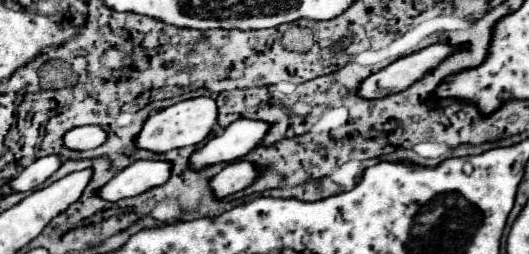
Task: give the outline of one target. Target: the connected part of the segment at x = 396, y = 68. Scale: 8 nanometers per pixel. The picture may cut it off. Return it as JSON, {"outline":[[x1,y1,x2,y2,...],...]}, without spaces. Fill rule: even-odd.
{"outline":[[437,43,437,45,429,45,421,51,415,51,407,57,397,59,395,63,387,65,385,69,373,73,371,77,367,77,361,85,359,85,359,95,365,99,379,99,379,97,387,97,391,93,401,93,405,89,409,89,409,85,413,85,413,81,419,81,421,77,425,77,425,73,429,73,429,69,435,69,441,61,445,61,445,57,467,49,469,45,449,45,449,43]]}

